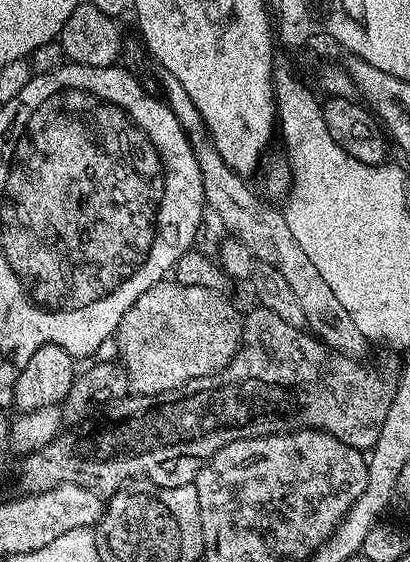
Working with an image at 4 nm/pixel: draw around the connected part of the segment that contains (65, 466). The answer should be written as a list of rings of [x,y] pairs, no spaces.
[[[261,305],[255,306],[255,311],[245,312],[242,324],[242,344],[238,347],[234,359],[227,367],[221,371],[214,372],[213,375],[205,375],[199,379],[188,381],[183,387],[177,387],[175,391],[165,391],[159,395],[136,395],[119,399],[117,403],[111,403],[101,413],[95,414],[89,421],[77,424],[76,430],[66,429],[62,434],[57,435],[51,443],[44,445],[44,449],[33,451],[30,455],[21,456],[22,464],[18,467],[18,483],[22,486],[21,490],[26,493],[35,491],[47,491],[54,489],[61,483],[71,483],[87,487],[99,493],[113,493],[119,490],[120,485],[125,479],[130,479],[133,475],[147,475],[149,482],[155,487],[185,487],[193,484],[194,476],[204,466],[207,459],[210,459],[224,445],[228,445],[233,439],[251,439],[261,435],[279,435],[282,431],[296,431],[304,427],[313,427],[329,433],[344,445],[356,448],[357,451],[366,453],[376,445],[380,437],[380,429],[384,429],[384,417],[388,417],[388,405],[392,405],[394,396],[394,383],[386,380],[378,371],[373,371],[370,367],[365,367],[365,362],[350,359],[338,351],[329,350],[321,339],[315,337],[309,330],[299,329],[280,321],[276,313],[264,309]]]

